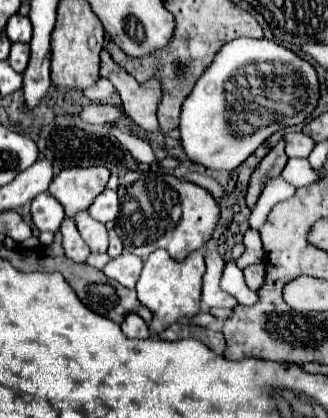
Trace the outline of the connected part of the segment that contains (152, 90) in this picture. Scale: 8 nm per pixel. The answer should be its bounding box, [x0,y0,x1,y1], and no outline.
[101,52,161,132]

